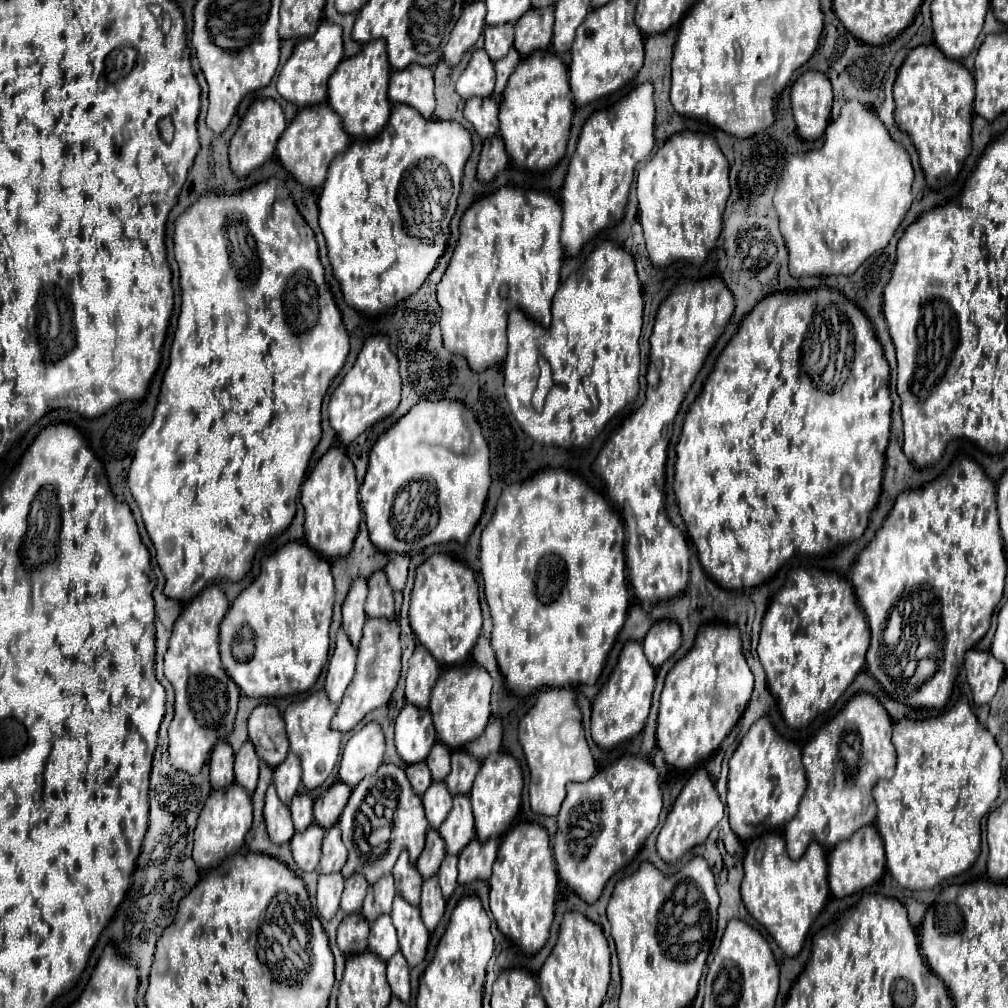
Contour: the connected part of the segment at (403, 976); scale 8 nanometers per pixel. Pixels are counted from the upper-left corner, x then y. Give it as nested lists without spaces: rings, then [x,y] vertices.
[[[397,952],[389,962],[387,962],[387,980],[393,990],[393,996],[399,1000],[407,1002],[411,996],[411,986],[409,986],[409,966],[407,960],[401,952]]]

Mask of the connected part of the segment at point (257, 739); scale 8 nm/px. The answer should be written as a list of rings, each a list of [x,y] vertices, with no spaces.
[[[261,704],[251,712],[249,740],[253,742],[257,756],[271,768],[285,760],[289,752],[289,740],[281,712],[273,704]]]

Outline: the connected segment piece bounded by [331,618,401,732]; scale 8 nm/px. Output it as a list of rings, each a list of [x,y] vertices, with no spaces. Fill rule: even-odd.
[[[367,618],[361,644],[359,644],[359,662],[357,662],[357,672],[343,696],[343,702],[339,706],[337,716],[331,720],[331,728],[339,732],[349,732],[353,730],[365,714],[371,710],[383,706],[389,702],[393,690],[397,688],[399,674],[401,674],[401,640],[399,640],[401,628],[397,620],[373,620]]]

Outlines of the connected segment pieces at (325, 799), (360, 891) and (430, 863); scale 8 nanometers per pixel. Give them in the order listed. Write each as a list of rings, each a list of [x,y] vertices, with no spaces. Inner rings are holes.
[[[335,782],[323,796],[319,796],[315,800],[315,808],[313,808],[313,816],[315,822],[321,824],[321,828],[329,828],[331,824],[335,824],[349,800],[351,788],[345,782]]]
[[[355,872],[353,876],[349,876],[345,880],[345,890],[343,890],[343,898],[341,898],[341,910],[345,914],[359,912],[361,904],[365,900],[367,888],[369,888],[369,884],[367,884],[365,876],[361,876],[359,872]]]
[[[429,830],[427,832],[427,840],[425,840],[425,848],[417,860],[417,870],[421,872],[423,878],[429,878],[433,874],[437,874],[437,868],[441,866],[441,860],[445,858],[445,842],[439,836],[437,830]]]

